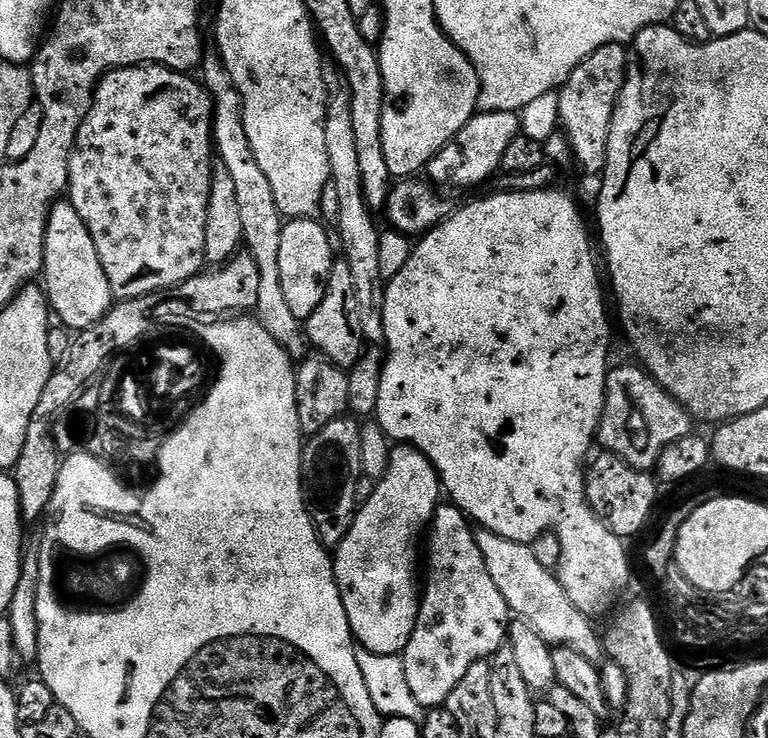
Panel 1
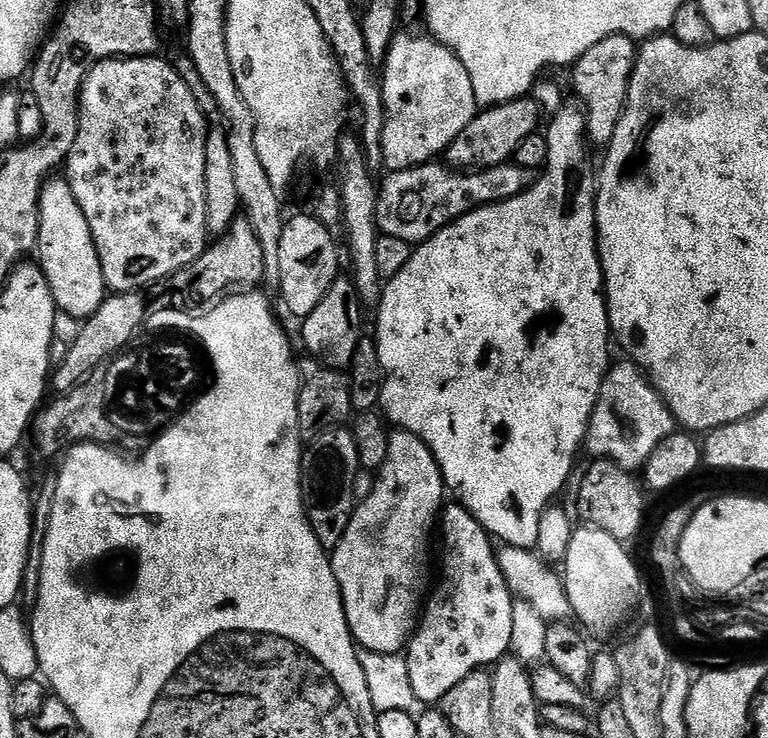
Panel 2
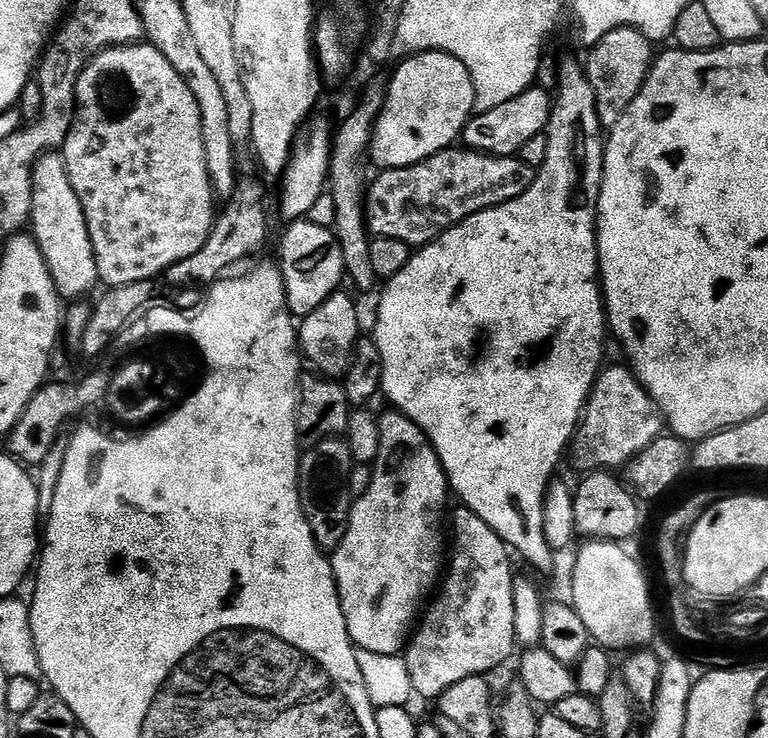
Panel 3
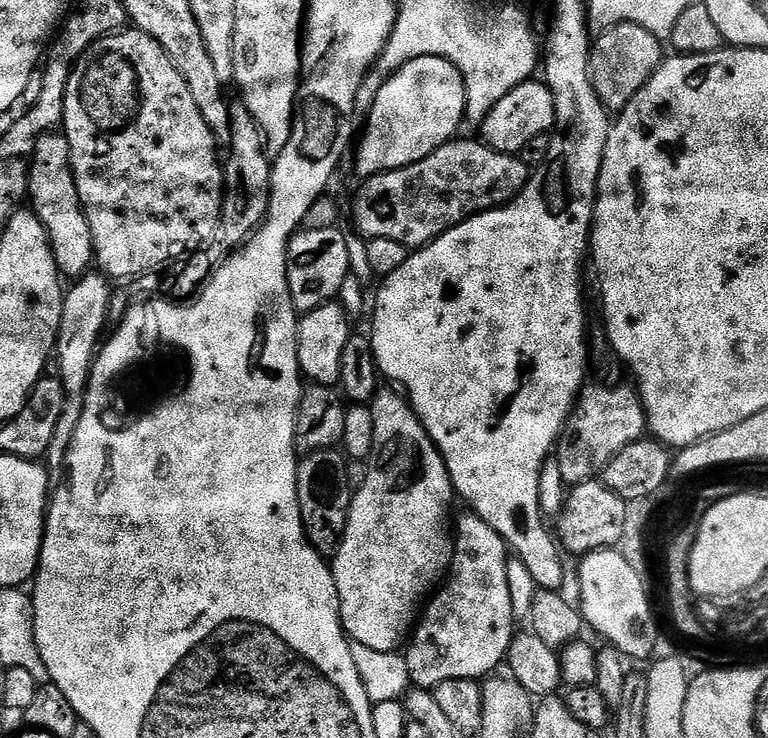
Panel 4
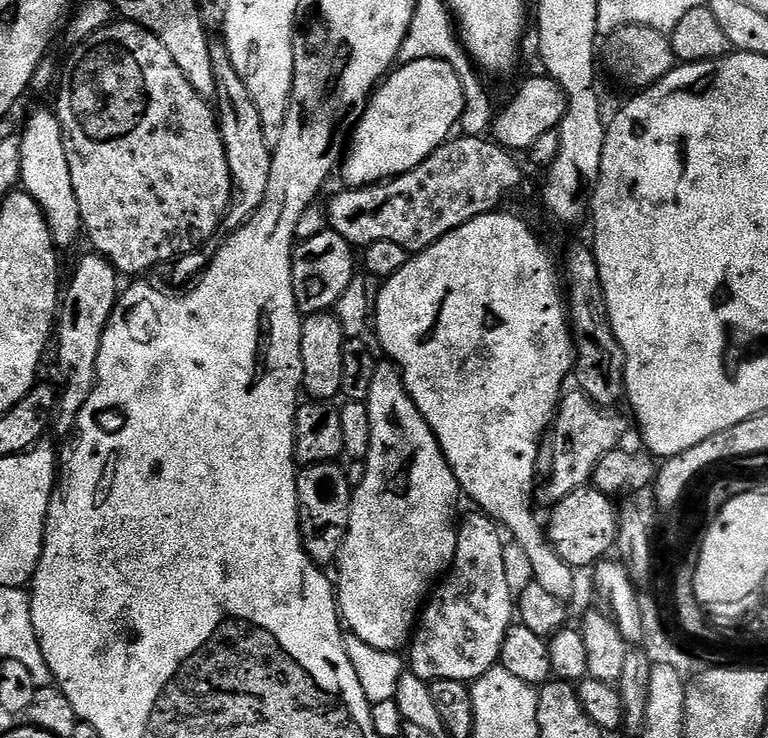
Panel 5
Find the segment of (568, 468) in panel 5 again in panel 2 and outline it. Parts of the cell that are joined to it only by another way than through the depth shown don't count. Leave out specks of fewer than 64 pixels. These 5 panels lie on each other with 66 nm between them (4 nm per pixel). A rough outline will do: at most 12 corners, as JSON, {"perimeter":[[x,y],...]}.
{"perimeter":[[631,362],[613,363],[583,447],[633,474],[674,431]]}

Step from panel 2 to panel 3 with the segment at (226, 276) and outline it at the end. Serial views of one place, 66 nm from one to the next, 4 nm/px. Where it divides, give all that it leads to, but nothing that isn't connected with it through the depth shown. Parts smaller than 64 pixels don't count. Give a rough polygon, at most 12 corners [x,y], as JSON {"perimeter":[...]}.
{"perimeter":[[237,179],[202,250],[165,270],[208,286],[264,244],[260,184]]}

